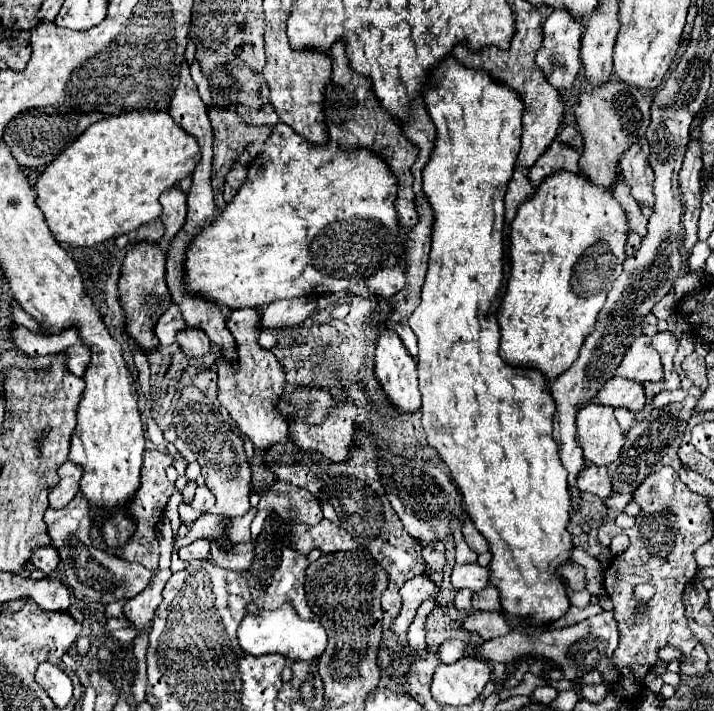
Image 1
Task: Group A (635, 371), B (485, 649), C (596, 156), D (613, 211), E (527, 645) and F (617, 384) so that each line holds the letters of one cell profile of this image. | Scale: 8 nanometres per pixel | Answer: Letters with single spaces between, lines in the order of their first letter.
A
B E
C
D
F

